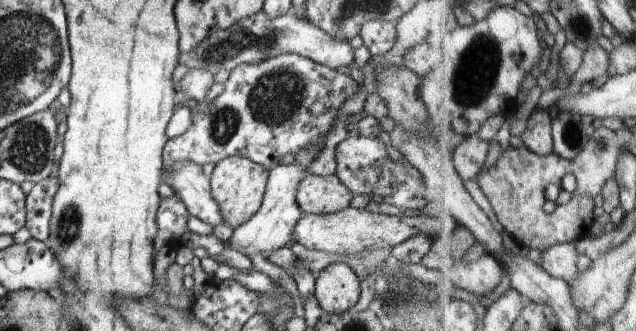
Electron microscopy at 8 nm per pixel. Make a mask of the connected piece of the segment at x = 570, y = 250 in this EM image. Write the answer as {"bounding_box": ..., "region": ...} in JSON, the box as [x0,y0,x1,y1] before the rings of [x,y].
{"bounding_box":[540,242,581,282],"region":[[[576,242],[559,243],[543,251],[540,263],[553,276],[571,282],[579,274],[579,254],[581,252]]]}

